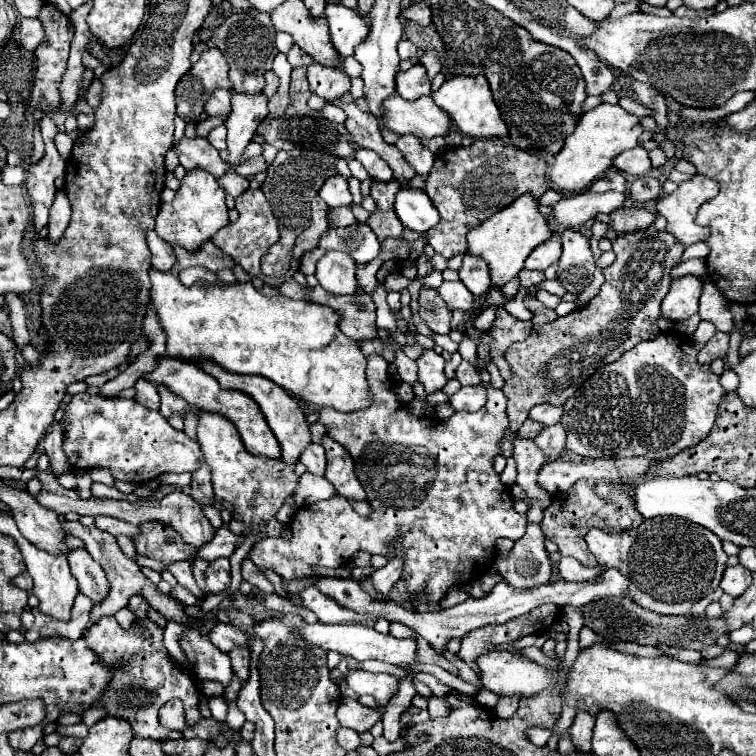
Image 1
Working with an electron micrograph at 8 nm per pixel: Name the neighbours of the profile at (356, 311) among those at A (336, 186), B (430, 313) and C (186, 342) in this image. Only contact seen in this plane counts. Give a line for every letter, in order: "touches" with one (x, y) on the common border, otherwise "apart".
A: apart
B: apart
C: touches (339, 322)

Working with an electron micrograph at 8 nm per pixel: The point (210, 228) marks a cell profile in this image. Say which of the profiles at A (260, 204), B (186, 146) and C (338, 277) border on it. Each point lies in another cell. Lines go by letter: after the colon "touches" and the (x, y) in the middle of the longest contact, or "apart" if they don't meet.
A: touches (219, 230)
B: touches (206, 172)
C: apart

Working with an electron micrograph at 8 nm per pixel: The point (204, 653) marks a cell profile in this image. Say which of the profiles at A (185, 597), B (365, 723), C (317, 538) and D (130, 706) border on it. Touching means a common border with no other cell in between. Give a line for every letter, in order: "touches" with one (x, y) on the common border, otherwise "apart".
A: apart
B: apart
C: apart
D: touches (195, 675)

